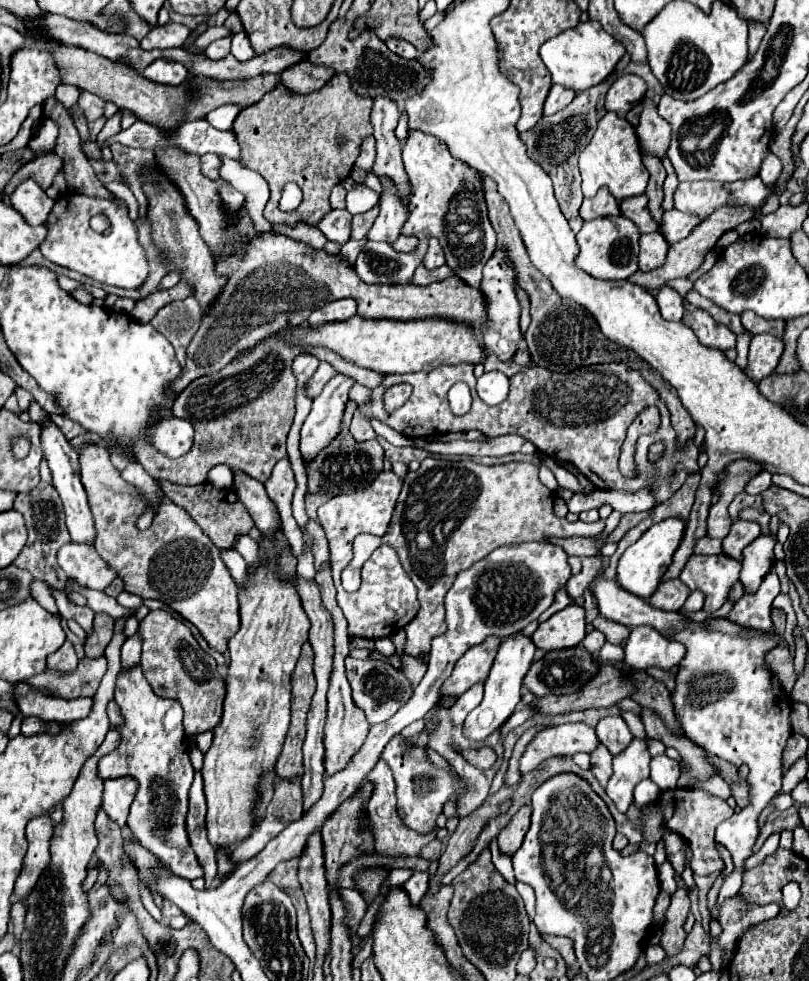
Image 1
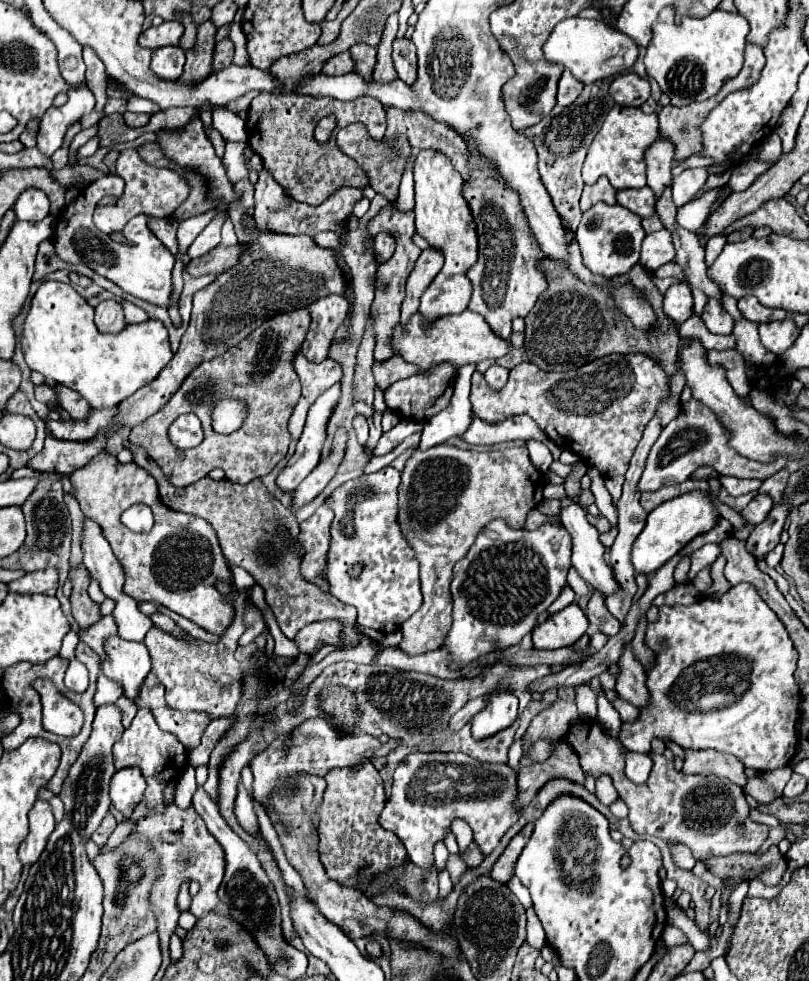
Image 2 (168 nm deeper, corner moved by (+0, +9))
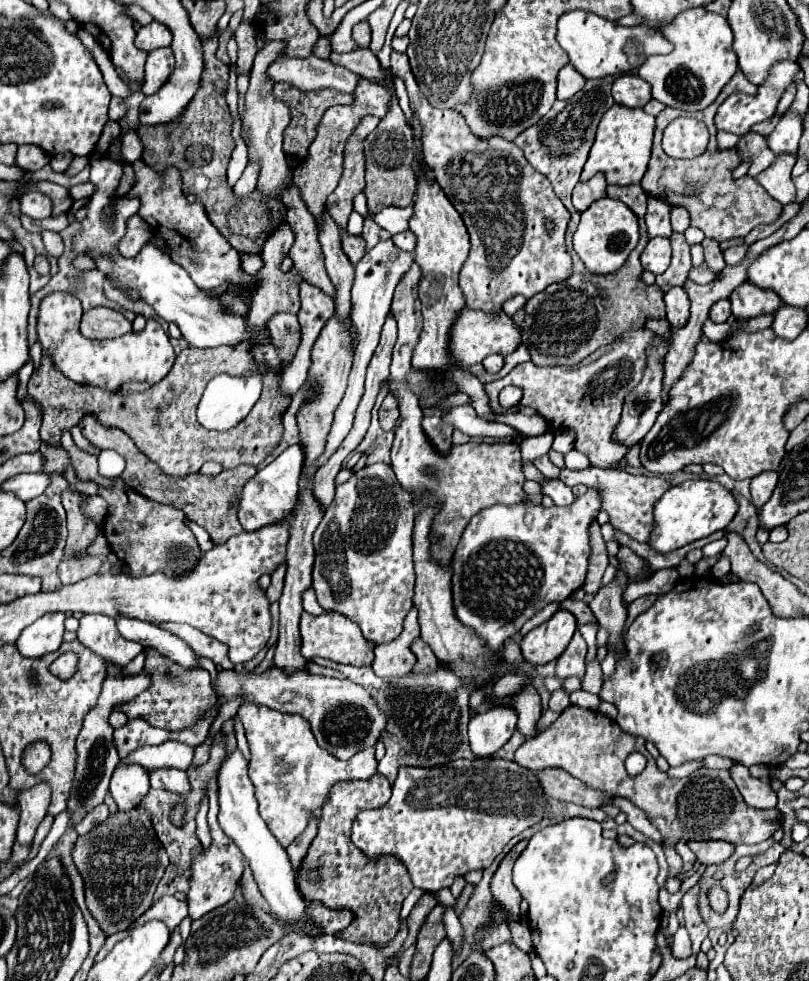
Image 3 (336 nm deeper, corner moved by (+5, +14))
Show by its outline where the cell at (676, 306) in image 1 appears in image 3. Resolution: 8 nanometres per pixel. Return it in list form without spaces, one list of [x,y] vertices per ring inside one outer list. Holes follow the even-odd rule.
[[[670,288],[664,294],[664,302],[666,302],[666,318],[672,324],[672,328],[682,328],[686,326],[688,318],[690,318],[690,300],[684,288]]]

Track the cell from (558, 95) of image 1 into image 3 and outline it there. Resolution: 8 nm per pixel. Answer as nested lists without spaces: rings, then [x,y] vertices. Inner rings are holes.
[[[566,64],[558,74],[558,100],[568,100],[584,84],[586,84],[586,78],[580,72],[576,72],[572,64]]]

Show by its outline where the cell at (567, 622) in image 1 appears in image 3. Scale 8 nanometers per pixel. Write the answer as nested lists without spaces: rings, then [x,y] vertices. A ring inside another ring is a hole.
[[[558,610],[548,622],[530,630],[522,638],[520,648],[524,660],[534,666],[542,666],[556,660],[568,648],[574,630],[576,618],[572,618],[572,614],[564,610]]]

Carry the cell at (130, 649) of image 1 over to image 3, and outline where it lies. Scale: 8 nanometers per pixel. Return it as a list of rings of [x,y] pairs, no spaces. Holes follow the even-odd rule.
[[[116,618],[116,626],[124,638],[136,640],[144,648],[158,650],[172,662],[178,662],[178,666],[186,670],[200,668],[198,654],[182,638],[162,630],[160,626],[152,626],[148,622],[132,622],[132,618]]]

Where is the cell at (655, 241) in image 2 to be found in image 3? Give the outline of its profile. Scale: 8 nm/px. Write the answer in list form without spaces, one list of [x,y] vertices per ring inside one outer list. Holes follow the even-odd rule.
[[[654,238],[648,242],[646,250],[642,252],[640,260],[644,270],[650,270],[652,274],[664,274],[666,268],[670,266],[670,240],[668,238]]]

